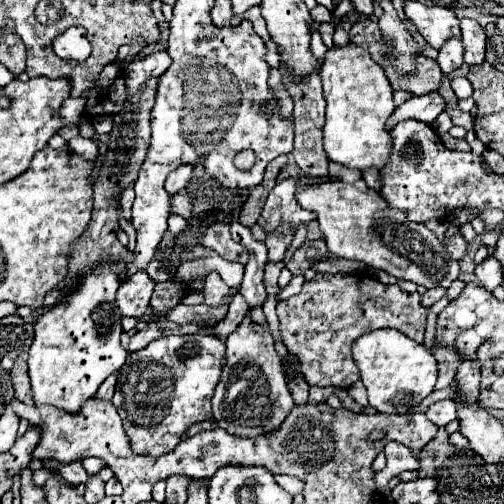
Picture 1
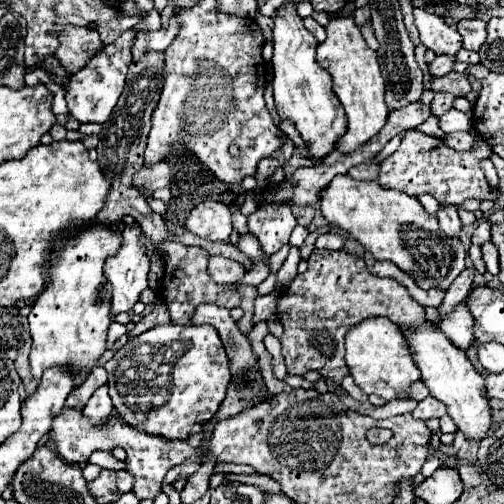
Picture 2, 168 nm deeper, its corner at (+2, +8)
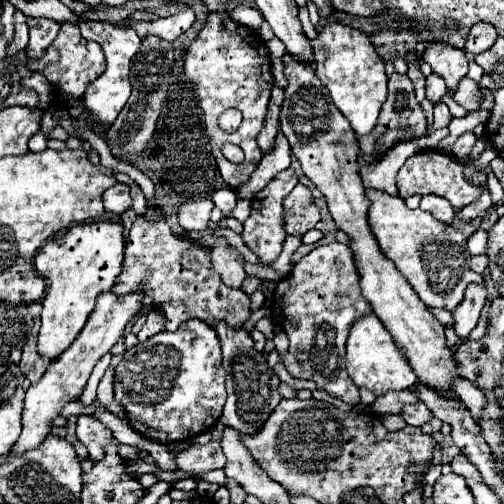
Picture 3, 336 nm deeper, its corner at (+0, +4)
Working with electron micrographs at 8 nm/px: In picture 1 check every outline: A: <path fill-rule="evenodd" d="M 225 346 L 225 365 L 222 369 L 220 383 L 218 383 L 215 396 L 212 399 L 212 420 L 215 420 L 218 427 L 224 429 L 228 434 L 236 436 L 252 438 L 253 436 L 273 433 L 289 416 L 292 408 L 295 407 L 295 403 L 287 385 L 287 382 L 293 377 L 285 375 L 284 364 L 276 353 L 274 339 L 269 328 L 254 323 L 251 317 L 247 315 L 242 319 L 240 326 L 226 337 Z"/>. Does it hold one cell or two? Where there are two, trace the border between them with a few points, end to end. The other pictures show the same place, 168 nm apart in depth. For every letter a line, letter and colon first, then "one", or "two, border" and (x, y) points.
A: one

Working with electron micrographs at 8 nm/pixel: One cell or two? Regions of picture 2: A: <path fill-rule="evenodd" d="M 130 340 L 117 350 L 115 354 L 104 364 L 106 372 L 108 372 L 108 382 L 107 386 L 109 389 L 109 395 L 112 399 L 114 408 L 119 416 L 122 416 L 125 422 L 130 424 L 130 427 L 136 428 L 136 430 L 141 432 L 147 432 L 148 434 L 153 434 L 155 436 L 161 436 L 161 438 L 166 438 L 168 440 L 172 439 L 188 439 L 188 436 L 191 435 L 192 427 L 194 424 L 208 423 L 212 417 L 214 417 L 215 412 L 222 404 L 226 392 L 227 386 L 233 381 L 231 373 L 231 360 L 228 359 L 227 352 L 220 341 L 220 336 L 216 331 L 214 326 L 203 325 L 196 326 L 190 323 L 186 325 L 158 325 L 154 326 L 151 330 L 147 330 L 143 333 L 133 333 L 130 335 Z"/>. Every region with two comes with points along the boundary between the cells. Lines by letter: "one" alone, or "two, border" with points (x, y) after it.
A: one

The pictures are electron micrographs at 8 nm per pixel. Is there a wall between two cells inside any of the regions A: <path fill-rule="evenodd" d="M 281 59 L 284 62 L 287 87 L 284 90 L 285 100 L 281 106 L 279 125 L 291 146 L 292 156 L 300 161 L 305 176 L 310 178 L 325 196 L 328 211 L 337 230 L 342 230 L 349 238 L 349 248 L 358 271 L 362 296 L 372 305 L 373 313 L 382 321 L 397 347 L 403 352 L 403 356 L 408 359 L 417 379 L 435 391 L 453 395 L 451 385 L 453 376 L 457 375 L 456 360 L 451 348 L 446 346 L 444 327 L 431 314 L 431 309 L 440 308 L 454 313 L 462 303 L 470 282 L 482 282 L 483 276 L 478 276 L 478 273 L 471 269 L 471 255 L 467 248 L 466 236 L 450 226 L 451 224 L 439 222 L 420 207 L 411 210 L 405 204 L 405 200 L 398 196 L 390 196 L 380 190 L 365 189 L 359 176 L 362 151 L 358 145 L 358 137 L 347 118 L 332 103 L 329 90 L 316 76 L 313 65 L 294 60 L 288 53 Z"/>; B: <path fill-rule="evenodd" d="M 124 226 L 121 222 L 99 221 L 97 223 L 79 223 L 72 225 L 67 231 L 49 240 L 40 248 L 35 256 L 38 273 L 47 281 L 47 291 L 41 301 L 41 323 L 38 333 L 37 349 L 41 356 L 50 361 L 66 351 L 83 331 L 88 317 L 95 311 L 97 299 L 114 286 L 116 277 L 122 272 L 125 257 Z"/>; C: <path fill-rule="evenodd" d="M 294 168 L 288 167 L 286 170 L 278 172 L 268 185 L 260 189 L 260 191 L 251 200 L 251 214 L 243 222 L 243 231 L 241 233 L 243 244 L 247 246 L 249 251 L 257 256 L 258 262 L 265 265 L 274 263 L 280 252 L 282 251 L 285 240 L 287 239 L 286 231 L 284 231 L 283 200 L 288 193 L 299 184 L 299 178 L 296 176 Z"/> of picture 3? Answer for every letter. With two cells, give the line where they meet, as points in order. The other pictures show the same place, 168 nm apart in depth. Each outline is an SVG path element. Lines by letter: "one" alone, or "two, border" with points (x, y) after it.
A: two, border (365, 189), (365, 196), (370, 202), (367, 221), (372, 235), (381, 251), (430, 309)
B: one
C: one

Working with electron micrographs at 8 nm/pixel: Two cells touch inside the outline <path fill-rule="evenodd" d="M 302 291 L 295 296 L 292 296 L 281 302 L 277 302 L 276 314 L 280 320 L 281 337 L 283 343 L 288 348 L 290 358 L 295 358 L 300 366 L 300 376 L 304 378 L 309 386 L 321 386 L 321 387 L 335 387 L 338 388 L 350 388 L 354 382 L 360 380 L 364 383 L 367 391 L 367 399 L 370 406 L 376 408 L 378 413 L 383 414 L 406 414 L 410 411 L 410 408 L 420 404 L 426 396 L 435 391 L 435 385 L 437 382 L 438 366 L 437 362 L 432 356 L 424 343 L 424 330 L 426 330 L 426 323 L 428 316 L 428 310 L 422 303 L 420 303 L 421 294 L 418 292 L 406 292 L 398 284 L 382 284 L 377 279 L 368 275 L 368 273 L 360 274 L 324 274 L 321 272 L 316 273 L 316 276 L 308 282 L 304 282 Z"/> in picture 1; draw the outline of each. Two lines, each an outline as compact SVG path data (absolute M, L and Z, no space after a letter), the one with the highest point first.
M316 273L316 276L308 282L304 282L302 291L281 302L277 302L276 314L280 320L281 337L288 348L290 358L295 358L300 366L300 376L309 386L350 388L354 382L360 380L360 370L352 358L352 344L363 334L380 329L395 329L414 342L424 343L424 330L428 310L420 303L421 294L418 292L406 292L398 284L382 284L377 279L360 274L324 274Z
M395 329L373 330L352 344L352 358L364 383L370 406L383 414L406 414L435 391L438 366L426 346Z

